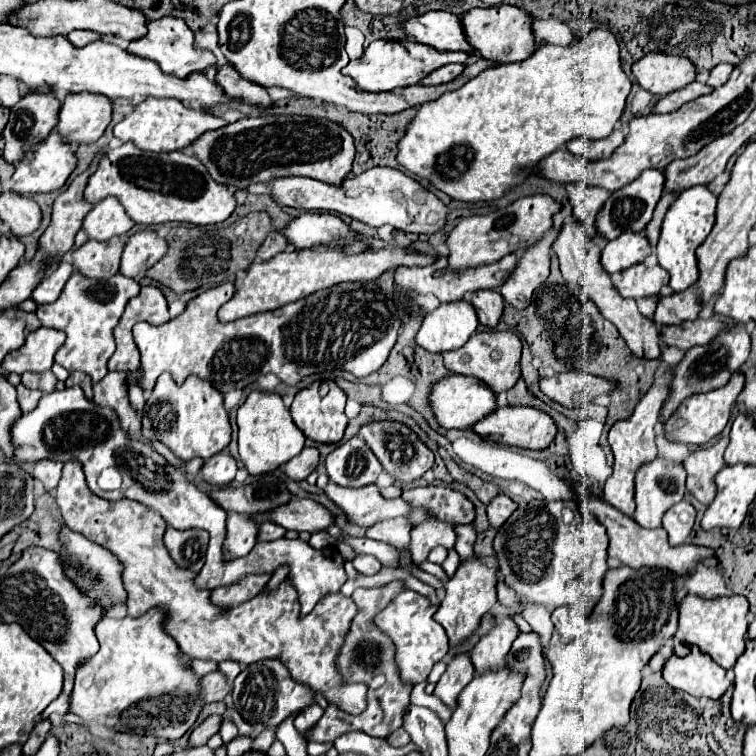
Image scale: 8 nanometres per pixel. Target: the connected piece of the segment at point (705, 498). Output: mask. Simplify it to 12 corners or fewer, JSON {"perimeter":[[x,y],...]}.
{"perimeter":[[727,438],[697,448],[685,462],[687,492],[709,506]]}

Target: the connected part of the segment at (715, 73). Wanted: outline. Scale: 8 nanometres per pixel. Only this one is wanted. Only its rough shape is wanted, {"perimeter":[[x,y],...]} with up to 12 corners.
{"perimeter":[[717,64],[707,84],[719,88],[733,72],[733,64]]}

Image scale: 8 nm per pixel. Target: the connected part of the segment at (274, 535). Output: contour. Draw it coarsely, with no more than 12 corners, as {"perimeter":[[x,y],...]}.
{"perimeter":[[271,520],[261,522],[259,540],[277,540],[285,528]]}

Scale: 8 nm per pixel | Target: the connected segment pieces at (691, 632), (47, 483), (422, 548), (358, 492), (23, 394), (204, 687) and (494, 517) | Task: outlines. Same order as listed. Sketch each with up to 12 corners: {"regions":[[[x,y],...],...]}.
{"regions":[[[687,594],[675,654],[697,644],[729,670],[745,652],[745,596]],[[39,460],[33,476],[53,490],[59,482],[63,462]],[[439,518],[413,526],[409,552],[419,564],[435,546],[455,548],[457,532]],[[377,484],[323,490],[359,526],[411,516],[401,497],[387,500]],[[17,386],[17,400],[23,412],[31,412],[43,392]],[[219,670],[199,682],[204,703],[223,701],[231,686]],[[499,492],[487,506],[491,526],[499,528],[517,504]]]}

